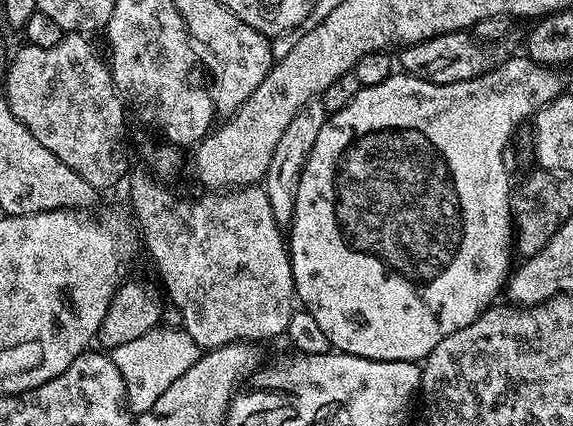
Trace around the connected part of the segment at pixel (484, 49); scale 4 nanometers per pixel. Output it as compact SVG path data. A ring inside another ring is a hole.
M467 31L442 33L433 39L425 39L416 45L406 46L400 52L403 54L397 57L397 61L404 74L420 77L438 85L452 85L474 77L482 77L483 74L493 71L505 60L503 47L499 43L481 41Z

